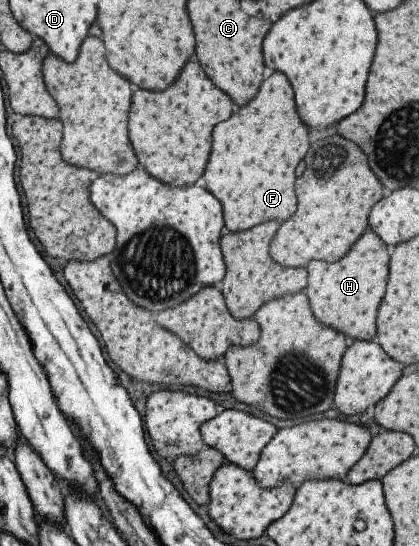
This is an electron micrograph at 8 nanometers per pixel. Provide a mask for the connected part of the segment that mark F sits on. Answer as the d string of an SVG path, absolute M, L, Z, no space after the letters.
M273 72L259 86L257 96L229 120L217 124L211 136L211 154L203 172L209 190L223 208L224 228L249 230L267 220L287 220L295 212L293 170L307 152L307 130L299 122L287 78Z

